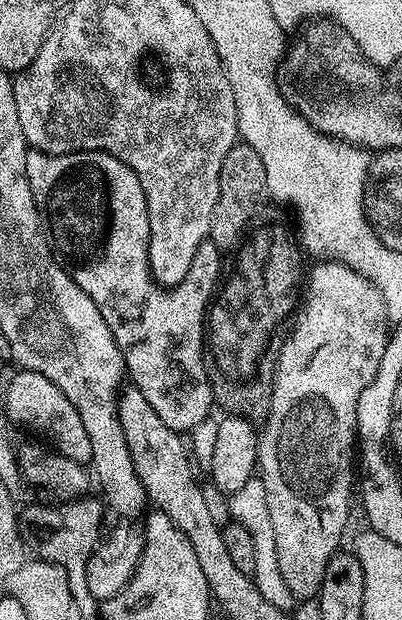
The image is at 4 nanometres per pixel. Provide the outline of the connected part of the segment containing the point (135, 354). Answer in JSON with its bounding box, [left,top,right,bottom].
[26,149,222,432]

